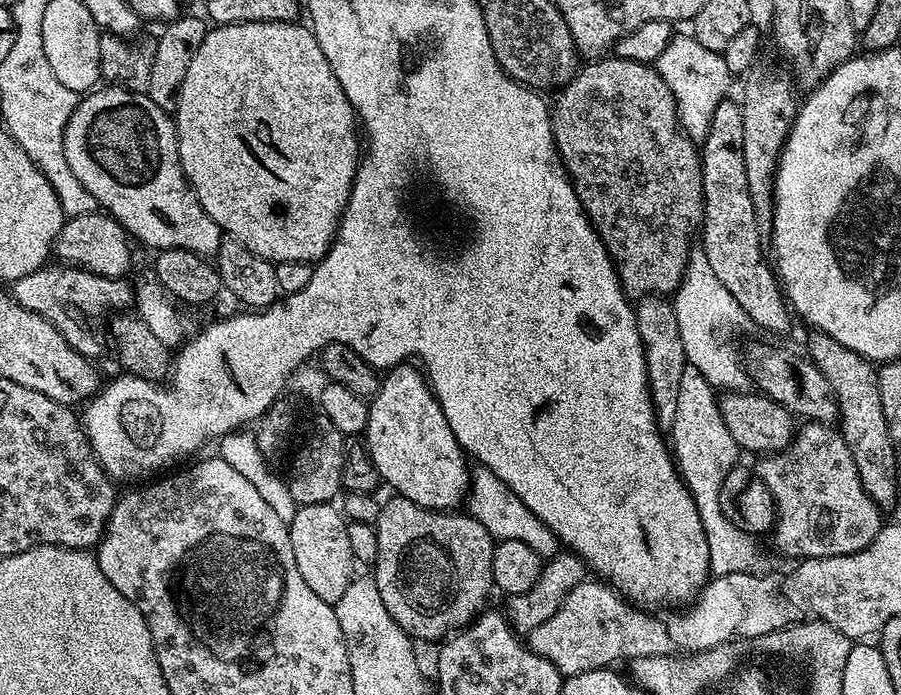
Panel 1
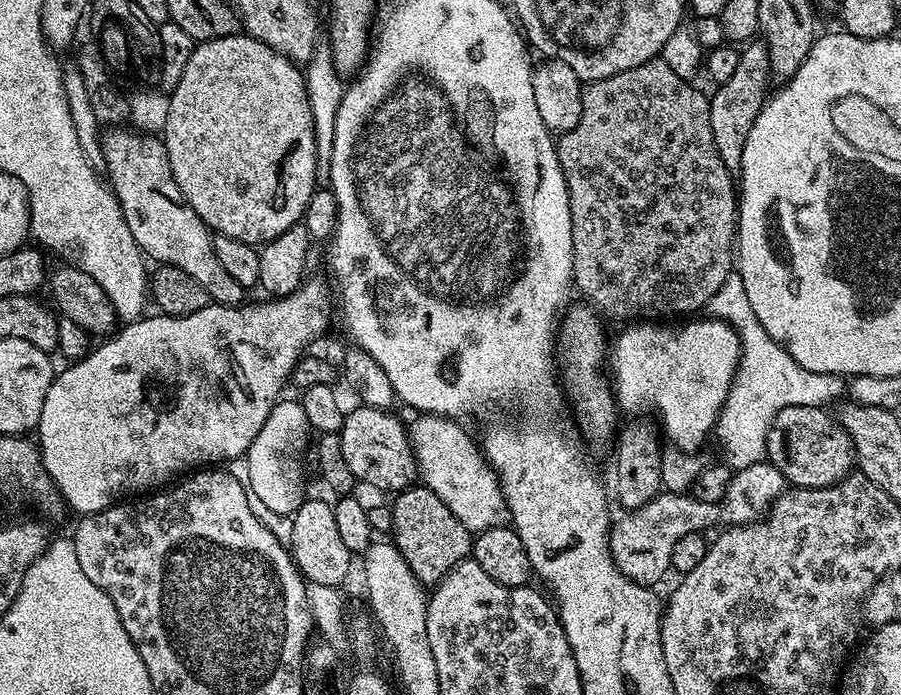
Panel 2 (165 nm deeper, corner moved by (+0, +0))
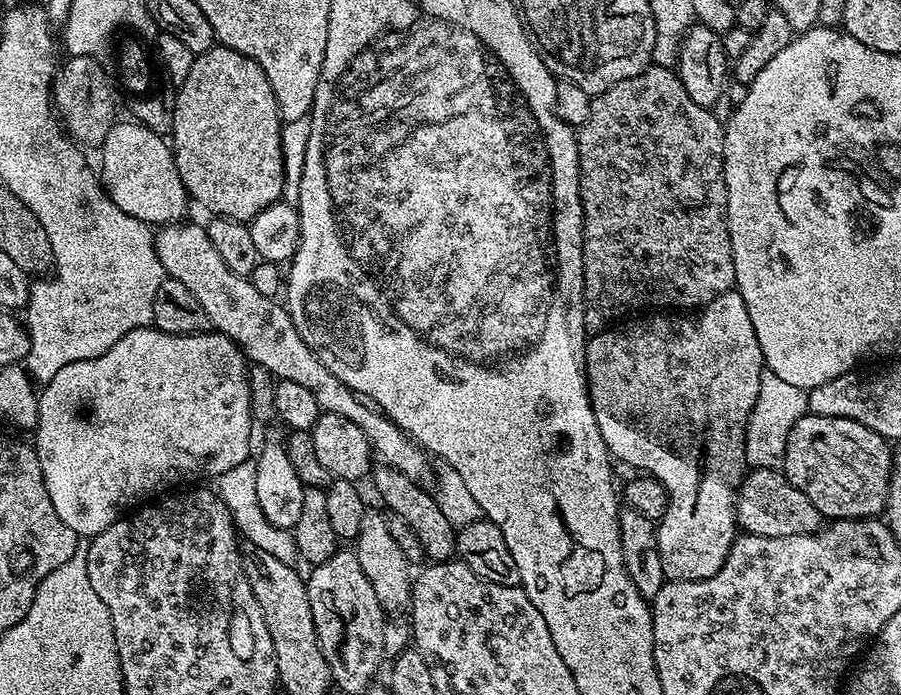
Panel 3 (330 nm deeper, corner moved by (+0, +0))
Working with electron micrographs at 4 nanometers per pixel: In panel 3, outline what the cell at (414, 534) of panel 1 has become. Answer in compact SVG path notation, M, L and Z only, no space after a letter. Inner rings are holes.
M380 464L373 467L370 472L370 481L376 487L380 500L385 504L388 512L398 514L406 526L414 530L418 538L423 555L432 562L444 562L455 553L457 529L446 520L445 515L439 509L435 495L427 487L413 482L402 474L402 470L394 470L389 464Z

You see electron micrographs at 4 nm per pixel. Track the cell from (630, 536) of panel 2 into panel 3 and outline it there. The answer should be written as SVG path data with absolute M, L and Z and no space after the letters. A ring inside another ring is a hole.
M753 468L740 482L736 493L736 523L747 535L766 538L786 538L794 534L817 532L822 526L818 506L802 494L774 468Z

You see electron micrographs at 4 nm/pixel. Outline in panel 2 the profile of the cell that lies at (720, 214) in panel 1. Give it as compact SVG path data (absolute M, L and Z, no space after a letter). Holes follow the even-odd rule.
M748 42L739 49L739 53L738 67L734 70L734 74L726 78L726 82L718 85L716 93L711 93L708 101L710 130L714 130L714 146L718 146L718 158L722 158L722 162L730 170L739 169L742 150L746 150L746 138L770 95L768 80L773 79L767 44Z

